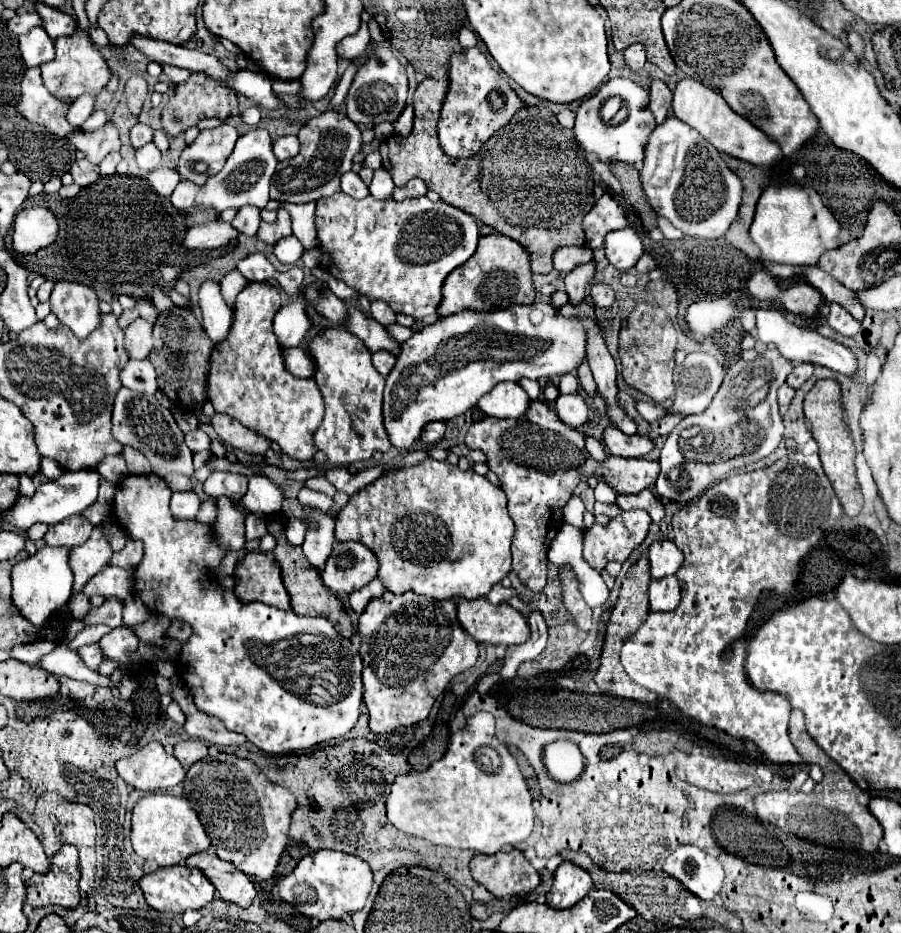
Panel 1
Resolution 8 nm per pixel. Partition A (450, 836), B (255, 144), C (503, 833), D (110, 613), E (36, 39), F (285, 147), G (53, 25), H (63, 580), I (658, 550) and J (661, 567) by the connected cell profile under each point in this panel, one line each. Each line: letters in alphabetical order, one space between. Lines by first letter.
A C
B
D
E
F
G
H
I J

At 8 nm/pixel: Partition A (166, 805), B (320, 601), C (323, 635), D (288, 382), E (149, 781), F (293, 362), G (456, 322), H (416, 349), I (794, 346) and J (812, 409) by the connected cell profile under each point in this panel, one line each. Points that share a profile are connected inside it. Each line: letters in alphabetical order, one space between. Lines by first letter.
A
B
C
D
E
F
G H
I
J

